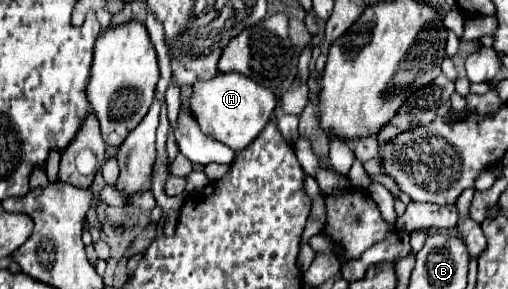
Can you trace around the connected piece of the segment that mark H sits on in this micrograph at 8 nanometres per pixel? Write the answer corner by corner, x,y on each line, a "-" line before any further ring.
237,73
217,75
217,79
209,79
209,83
197,83
197,87
193,87
191,97
191,109
203,133
225,143
235,153
243,151
245,147
249,147
249,143
253,143
253,139
257,139
257,135
271,121
275,107
275,91
261,87
253,79

